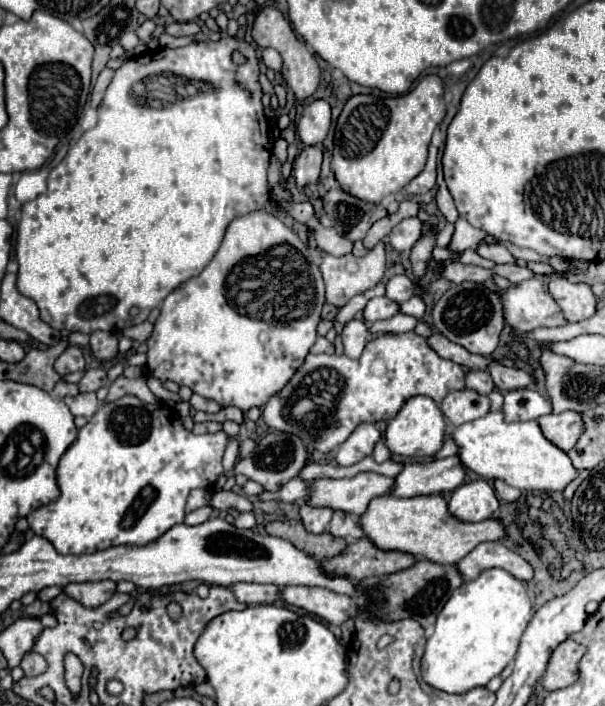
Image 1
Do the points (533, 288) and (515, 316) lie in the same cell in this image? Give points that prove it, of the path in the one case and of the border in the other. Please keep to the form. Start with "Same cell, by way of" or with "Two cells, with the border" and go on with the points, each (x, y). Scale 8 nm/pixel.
Same cell, by way of (515, 313)

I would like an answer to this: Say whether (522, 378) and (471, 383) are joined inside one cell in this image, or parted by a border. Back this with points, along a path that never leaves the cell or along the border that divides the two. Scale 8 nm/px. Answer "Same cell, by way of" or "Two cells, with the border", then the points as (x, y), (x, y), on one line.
Two cells, with the border (486, 370), (491, 375), (491, 378), (493, 379), (496, 389)

